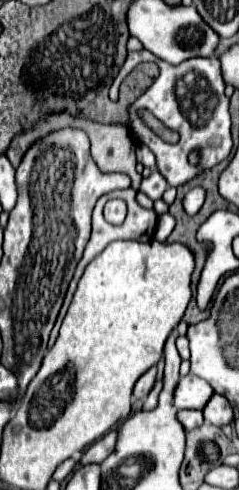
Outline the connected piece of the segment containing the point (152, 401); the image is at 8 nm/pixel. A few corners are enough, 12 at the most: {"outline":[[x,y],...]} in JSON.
{"outline":[[156,381],[144,401],[144,411],[152,411],[158,405],[162,381]]}

